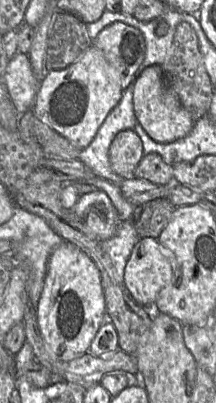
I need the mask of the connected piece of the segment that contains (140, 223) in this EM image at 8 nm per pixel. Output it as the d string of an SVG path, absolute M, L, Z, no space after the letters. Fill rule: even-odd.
M155 199L143 205L135 205L132 222L140 237L159 238L170 222L176 206L168 199Z

